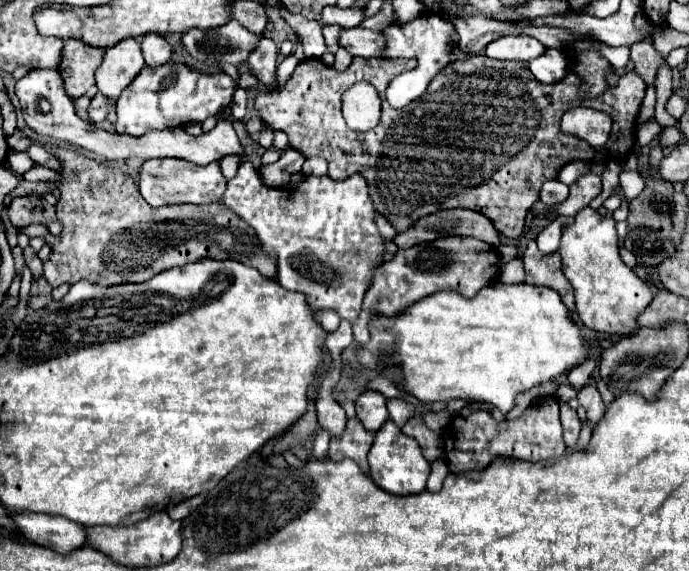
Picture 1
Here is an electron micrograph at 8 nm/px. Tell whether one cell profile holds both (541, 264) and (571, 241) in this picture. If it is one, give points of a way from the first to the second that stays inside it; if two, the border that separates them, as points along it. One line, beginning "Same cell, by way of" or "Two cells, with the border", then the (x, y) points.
Two cells, with the border (558, 252), (561, 254), (562, 257), (563, 273), (565, 274), (565, 277), (569, 280), (569, 283), (571, 283), (573, 288), (576, 312)

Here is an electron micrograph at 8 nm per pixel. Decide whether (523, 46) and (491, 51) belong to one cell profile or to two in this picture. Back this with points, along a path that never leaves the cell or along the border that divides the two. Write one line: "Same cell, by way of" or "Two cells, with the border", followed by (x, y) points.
Same cell, by way of (507, 51)

